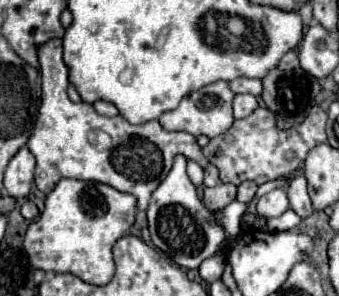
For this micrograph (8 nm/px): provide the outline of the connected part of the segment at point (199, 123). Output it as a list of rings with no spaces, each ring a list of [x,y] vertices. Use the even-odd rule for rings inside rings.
[[[213,82],[211,92],[205,90],[205,110],[201,110],[189,96],[181,100],[181,104],[159,116],[159,122],[165,130],[185,130],[193,136],[219,136],[227,132],[233,124],[233,92],[229,90],[227,82]]]

